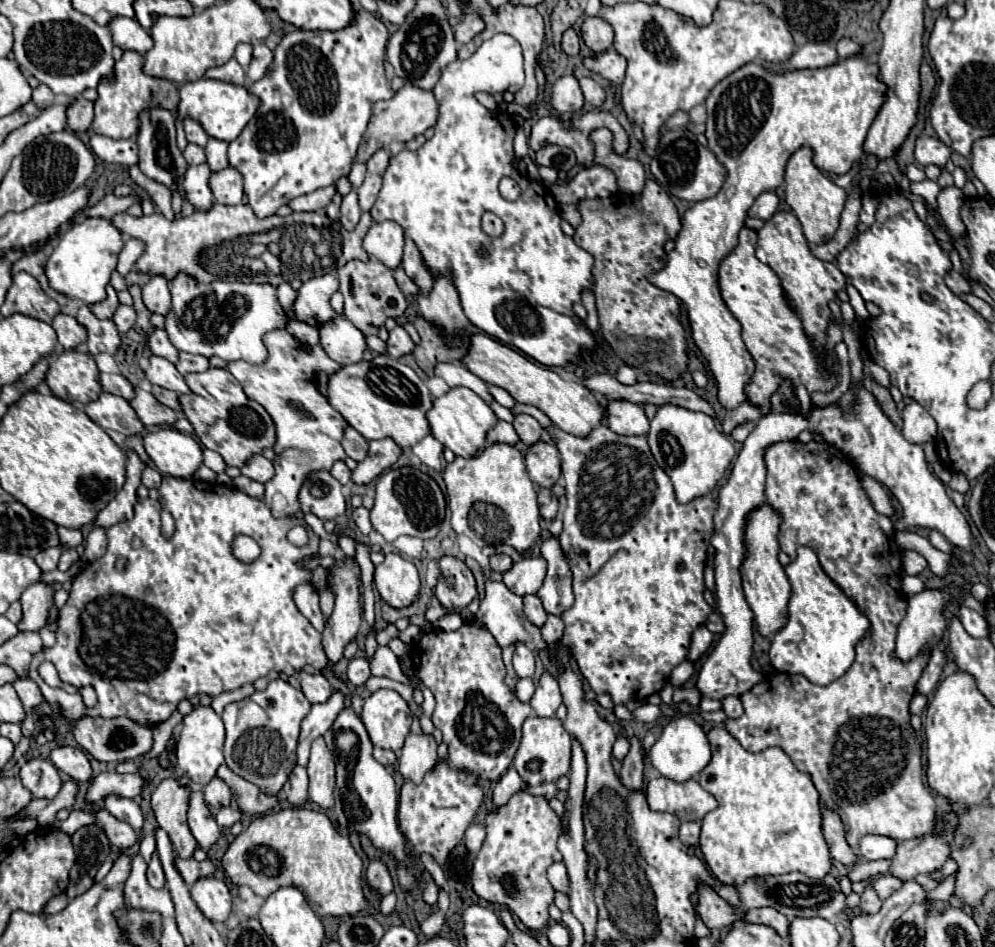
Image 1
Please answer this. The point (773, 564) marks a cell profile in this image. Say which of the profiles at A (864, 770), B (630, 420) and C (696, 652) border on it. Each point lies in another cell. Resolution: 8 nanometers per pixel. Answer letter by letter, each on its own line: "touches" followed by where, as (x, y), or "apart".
A: touches (778, 522)
B: apart
C: apart

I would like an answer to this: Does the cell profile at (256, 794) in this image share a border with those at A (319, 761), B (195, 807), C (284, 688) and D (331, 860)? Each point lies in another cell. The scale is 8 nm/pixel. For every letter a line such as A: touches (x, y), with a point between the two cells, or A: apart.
A: apart
B: apart
C: touches (249, 781)
D: touches (266, 812)

